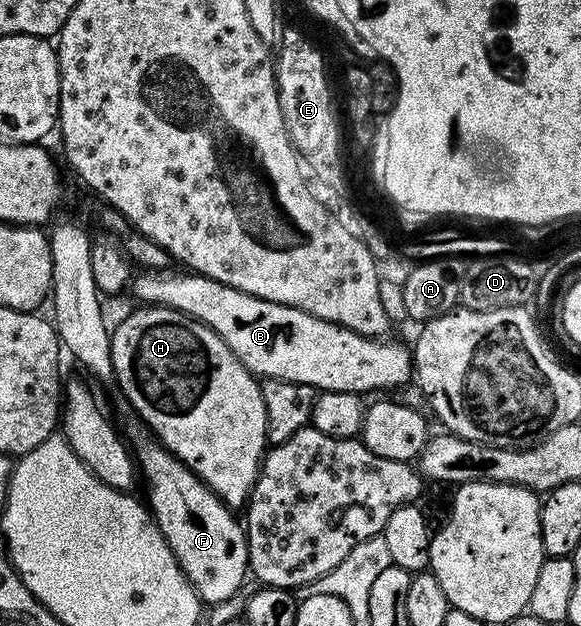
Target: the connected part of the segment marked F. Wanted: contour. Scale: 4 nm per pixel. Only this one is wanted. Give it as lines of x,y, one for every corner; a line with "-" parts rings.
148,439
135,449
135,460
143,478
143,485
149,488
147,508
153,514
159,531
167,539
179,567
185,578
193,586
202,602
217,605
220,601
229,601
237,593
237,588
244,583
249,573
249,538
245,535
244,524
235,518
234,510
230,509
217,494
212,493
199,478
181,461
178,461
164,445
156,440

